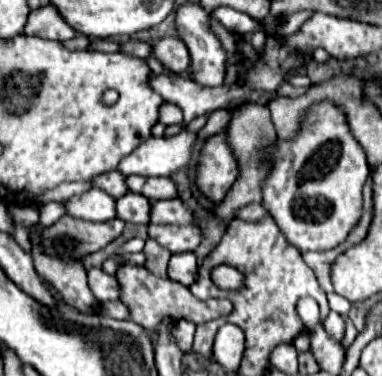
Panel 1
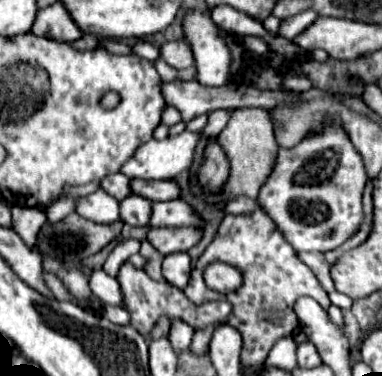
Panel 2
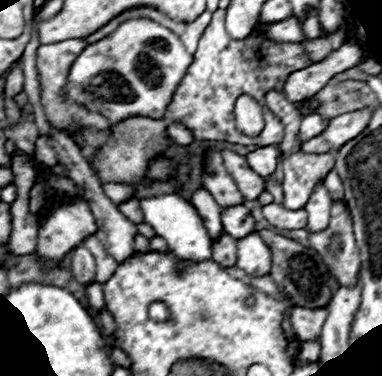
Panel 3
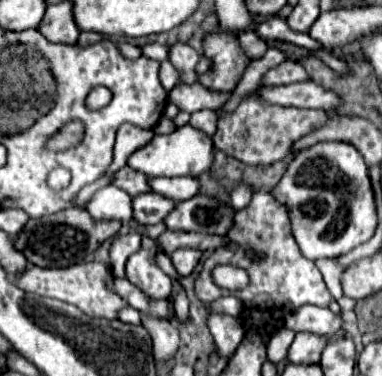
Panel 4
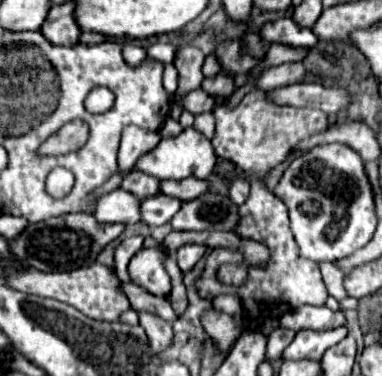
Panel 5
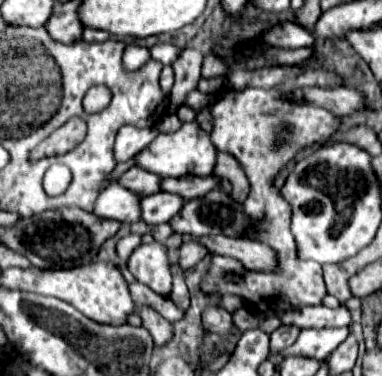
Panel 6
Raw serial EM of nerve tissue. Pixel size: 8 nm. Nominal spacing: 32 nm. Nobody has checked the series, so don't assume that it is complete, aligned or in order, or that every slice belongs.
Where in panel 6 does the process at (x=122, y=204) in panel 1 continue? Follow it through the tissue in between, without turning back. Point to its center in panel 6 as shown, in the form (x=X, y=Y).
(x=159, y=209)

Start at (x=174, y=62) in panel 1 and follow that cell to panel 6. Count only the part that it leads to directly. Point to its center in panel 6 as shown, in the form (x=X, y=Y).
(x=188, y=70)

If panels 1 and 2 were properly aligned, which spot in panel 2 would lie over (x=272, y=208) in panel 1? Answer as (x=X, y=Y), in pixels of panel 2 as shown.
(x=266, y=206)

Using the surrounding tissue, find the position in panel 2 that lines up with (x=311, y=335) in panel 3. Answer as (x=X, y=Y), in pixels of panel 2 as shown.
(x=12, y=219)

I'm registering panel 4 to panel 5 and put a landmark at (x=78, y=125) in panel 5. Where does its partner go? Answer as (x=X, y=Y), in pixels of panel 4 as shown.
(x=76, y=124)

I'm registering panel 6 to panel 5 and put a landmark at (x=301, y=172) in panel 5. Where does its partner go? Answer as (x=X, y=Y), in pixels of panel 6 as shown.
(x=305, y=170)

